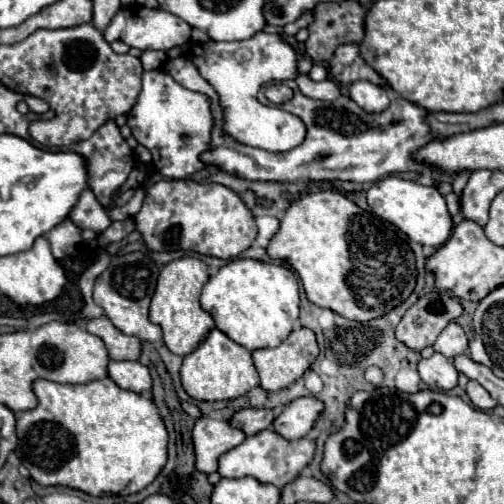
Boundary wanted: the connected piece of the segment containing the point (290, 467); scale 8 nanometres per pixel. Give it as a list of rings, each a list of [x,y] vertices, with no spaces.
[[[263,430],[257,432],[255,436],[247,436],[239,446],[231,448],[223,456],[219,456],[219,468],[217,472],[223,478],[243,478],[243,476],[253,476],[259,482],[273,484],[277,488],[283,488],[287,482],[299,476],[299,472],[313,460],[315,452],[315,440],[311,438],[301,438],[295,442],[289,442],[275,434],[273,430]]]

